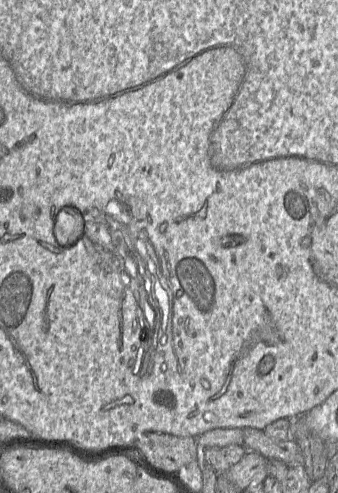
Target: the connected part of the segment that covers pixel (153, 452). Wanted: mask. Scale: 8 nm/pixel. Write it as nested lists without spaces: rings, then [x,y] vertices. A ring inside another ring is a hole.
[[[147,432],[134,444],[152,465],[173,474],[179,474],[181,467],[201,460],[201,450],[193,437]]]

